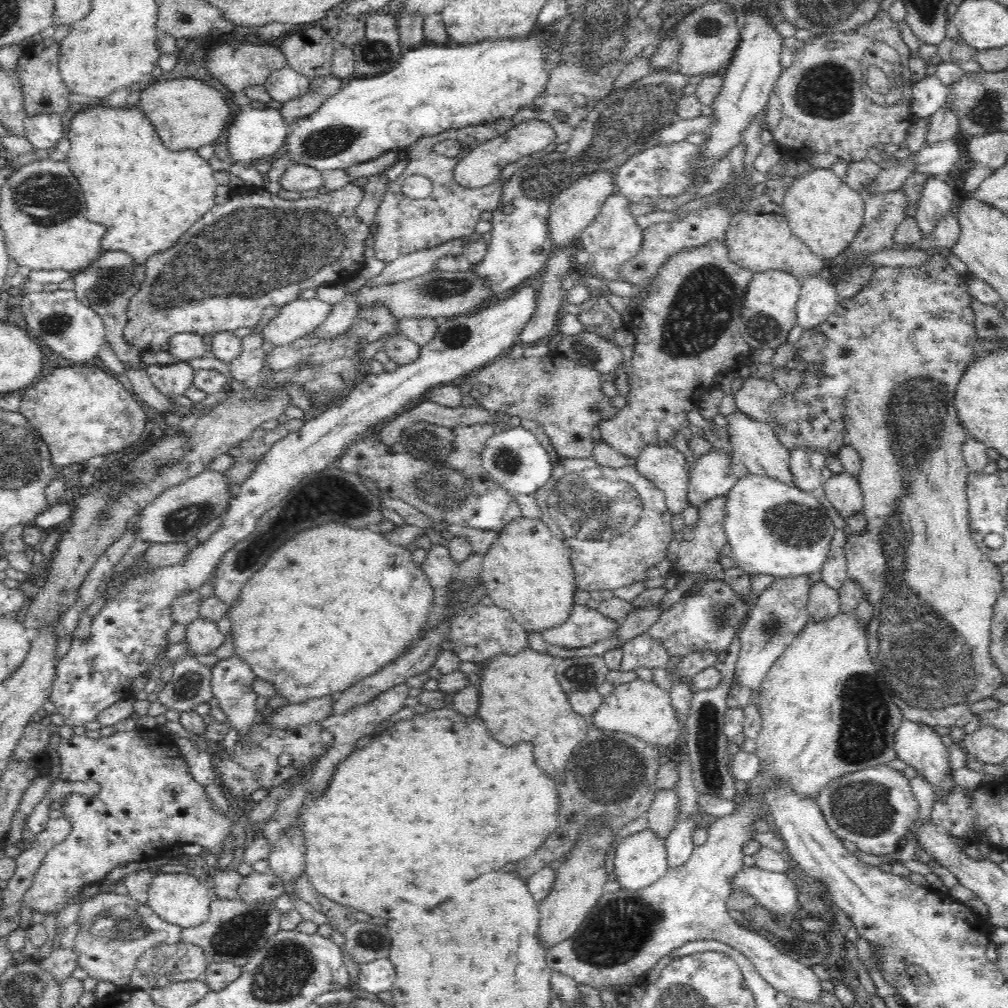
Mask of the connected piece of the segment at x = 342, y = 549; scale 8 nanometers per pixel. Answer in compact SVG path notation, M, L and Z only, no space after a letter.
M330 522L328 526L312 528L308 532L298 534L290 542L286 542L244 584L238 602L229 608L234 645L233 652L250 667L252 673L258 679L272 686L274 693L290 704L304 703L324 696L334 696L337 693L345 692L356 682L377 674L384 666L396 660L404 651L409 649L421 637L422 630L426 628L437 593L437 590L432 587L426 571L412 559L410 550L407 550L405 546L390 542L382 531L376 532L376 529L373 528L352 528Z

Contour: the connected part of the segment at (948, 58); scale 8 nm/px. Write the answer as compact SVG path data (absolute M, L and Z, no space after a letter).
M944 37L938 44L937 54L941 56L943 62L952 62L960 66L965 76L968 74L979 76L983 72L982 67L975 59L978 50L960 39Z

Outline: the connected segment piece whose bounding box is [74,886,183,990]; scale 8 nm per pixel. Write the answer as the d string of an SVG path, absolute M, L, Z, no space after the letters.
M110 886L108 892L94 895L87 899L81 910L78 921L81 922L81 929L75 938L74 949L79 953L79 966L88 971L88 976L99 978L99 980L110 980L120 990L128 987L131 981L138 958L151 949L153 946L163 944L174 944L181 942L181 926L166 922L160 918L147 904L139 904L134 898L127 894L114 893L115 886Z

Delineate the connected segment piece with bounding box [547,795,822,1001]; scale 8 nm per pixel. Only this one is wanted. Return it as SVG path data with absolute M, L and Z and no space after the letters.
M743 795L744 799L738 804L739 810L728 817L713 819L706 823L708 838L703 845L697 845L686 862L675 867L668 867L667 873L660 880L653 882L642 890L619 890L604 892L596 906L588 913L580 928L576 931L570 942L572 950L576 954L560 954L558 946L550 950L548 954L548 968L572 977L579 985L590 986L596 990L602 988L614 989L614 982L618 984L632 984L630 974L634 978L645 976L658 960L674 953L674 950L682 949L688 942L700 942L700 940L717 940L724 945L732 947L742 953L756 967L760 976L776 990L785 993L788 997L800 1000L813 1001L821 993L819 979L808 966L802 965L800 959L791 954L780 952L771 942L755 932L746 931L736 920L728 915L726 902L731 896L728 884L729 878L744 866L742 863L742 843L751 839L748 830L754 831L750 822L757 818L770 821L767 806L761 800L753 800L751 796Z

